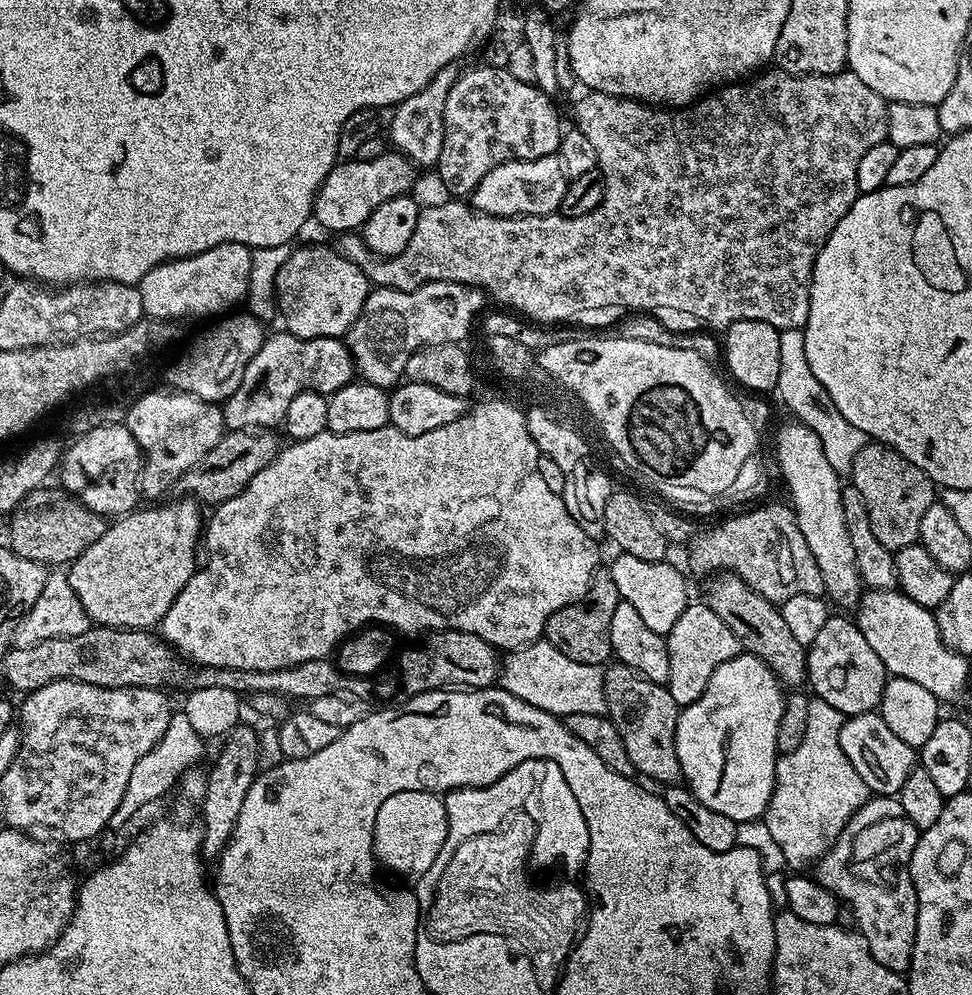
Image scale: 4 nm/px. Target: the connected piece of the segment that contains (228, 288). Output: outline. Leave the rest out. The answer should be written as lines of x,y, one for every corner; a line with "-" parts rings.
223,244
214,246
197,256
187,256
181,260
167,260
165,264
154,266
154,270
150,270
150,274
146,274
146,278
142,278
138,285
142,294
145,317
156,322
173,322
172,320
188,320
191,316
216,318
221,314
231,313
239,305
236,303
239,300
241,303
247,297
251,257
252,249
245,244

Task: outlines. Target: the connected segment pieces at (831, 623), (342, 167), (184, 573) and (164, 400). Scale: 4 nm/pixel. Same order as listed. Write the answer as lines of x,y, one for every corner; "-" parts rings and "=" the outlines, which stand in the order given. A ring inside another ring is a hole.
829,615
828,621
823,624
822,630
816,635
814,642
807,645
808,678
806,684
807,687
812,687
811,695
813,697
828,702
830,706
834,706
835,710
840,711
847,718
879,709
882,702
882,690
886,686
890,674
884,669
882,658
878,658
878,654
874,654
870,642
866,642
866,638
862,638
862,630
856,625
855,619
848,617
847,620
844,616
847,615
=
386,150
378,158
370,158
370,162
362,162
355,158
345,159
337,163
335,168
322,182
312,207
315,223
320,223
328,232
343,234
363,229
370,214
382,202
390,198
409,195
413,191
412,183
416,180
417,169
412,161
395,150
=
175,499
144,506
148,508
140,506
113,519
106,534
72,561
67,569
68,581
93,625
155,629
178,598
182,586
196,573
202,508
195,499
=
163,391
148,392
145,396
138,397
132,405
129,403
126,408
128,429
130,434
134,434
134,442
139,446
142,453
138,492
143,499
145,496
148,499
145,501
148,502
156,502
167,497
169,495
167,492
171,493
175,489
178,478
182,478
182,474
186,474
186,470
190,470
190,466
194,466
199,462
206,453
214,450
214,446
224,437
226,431
224,427
224,410
220,404
211,404
202,398
191,396
189,392

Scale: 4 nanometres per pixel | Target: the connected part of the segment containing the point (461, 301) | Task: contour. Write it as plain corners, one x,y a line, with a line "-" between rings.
439,280
418,286
418,290
394,290
393,288
373,287
368,293
362,308
362,314
349,326
346,343
355,371
365,384
373,384
385,390
391,390
401,383
406,362
419,348
428,348
431,344
460,344
468,336
472,328
472,319
485,311
485,293
478,288
470,288
467,284
455,284
449,280

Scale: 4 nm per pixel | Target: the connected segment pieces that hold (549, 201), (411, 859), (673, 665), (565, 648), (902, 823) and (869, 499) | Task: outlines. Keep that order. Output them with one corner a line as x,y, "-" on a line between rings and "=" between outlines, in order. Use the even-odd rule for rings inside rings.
559,155
511,160
494,166
494,170
478,182
470,203
475,211
486,216
550,216
559,213
562,194
566,194
568,182
=
402,790
390,794
382,806
378,806
378,818
374,818
372,850
376,859
400,876
428,876
438,850
446,842
448,819
446,806
437,793
422,790
=
703,602
689,603
688,608
682,610
682,618
678,618
678,622
674,622
674,630
668,632
666,639
670,654
670,674
666,687
670,698
674,698
674,702
681,706
698,702
698,698
702,698
714,670
718,670
718,666
722,666
722,662
730,662
730,658
740,655
742,651
738,638
734,638
734,630
730,630
730,626
726,626
726,622
722,622
722,618
718,618
718,614
714,614
714,610
710,610
=
600,570
592,577
592,585
578,602
570,606
562,606
550,618
544,627
543,639
549,640
566,658
574,658
574,662
607,665
613,659
610,642
610,621
614,619
614,609
621,602
618,586
614,586
611,571
=
873,795
869,798
860,809
852,814
852,817
848,820
845,828
841,830
841,834
837,837
836,841
832,844
832,848
829,849
824,856
815,861
814,878
822,886
826,886
826,890
830,890
836,895
837,900
851,904
854,910
854,918
856,923
854,925
855,931
859,932
863,936
866,946
870,950
872,957
878,962
882,962
882,966
886,966
892,972
899,972
901,974
907,973
910,962
912,961
912,955
914,954
914,938
916,937
916,923
918,922
918,902
916,901
916,887
912,881
912,875
908,867
910,866
910,858
914,854
914,846
918,839
918,829
914,826
914,822
910,822
910,818
906,818
906,810
902,810
899,799
891,796
878,796
=
868,442
862,450
858,450
858,458
854,458
850,479
852,479
850,480
851,487
857,488
862,494
862,502
866,502
870,530
874,530
874,538
878,538
882,546
886,546
894,554
919,541
922,518
926,515
926,510
930,510
930,506
937,499
938,488
925,472
918,470
918,466
914,466
914,462
902,458
902,454
898,454
884,444

